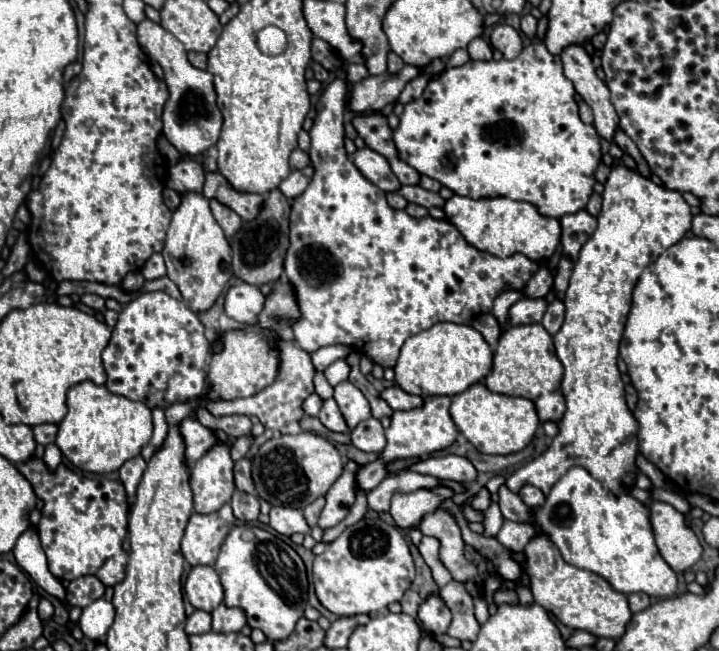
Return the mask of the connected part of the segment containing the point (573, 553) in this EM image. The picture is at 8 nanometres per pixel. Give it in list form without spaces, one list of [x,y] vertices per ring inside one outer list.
[[[580,466],[570,468],[566,476],[554,484],[544,506],[534,512],[534,522],[504,520],[496,538],[508,550],[518,552],[538,530],[558,546],[568,564],[602,576],[622,594],[644,592],[654,598],[670,598],[678,588],[674,570],[658,554],[648,508],[632,496],[616,498],[608,494],[606,488]]]

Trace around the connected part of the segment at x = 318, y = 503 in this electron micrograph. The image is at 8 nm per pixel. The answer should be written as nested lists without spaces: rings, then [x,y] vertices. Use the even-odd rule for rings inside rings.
[[[318,498],[318,500],[314,500],[312,504],[308,504],[302,512],[304,512],[304,518],[306,518],[306,522],[308,522],[308,526],[310,528],[314,528],[316,526],[316,522],[318,522],[318,516],[320,516],[320,512],[322,512],[322,508],[324,508],[324,498]]]

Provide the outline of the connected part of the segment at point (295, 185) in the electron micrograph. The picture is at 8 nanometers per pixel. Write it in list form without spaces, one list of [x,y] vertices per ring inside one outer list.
[[[312,166],[302,168],[302,170],[294,170],[278,188],[292,202],[294,198],[298,198],[298,194],[302,194],[302,190],[306,190],[312,174],[314,174],[314,168]]]

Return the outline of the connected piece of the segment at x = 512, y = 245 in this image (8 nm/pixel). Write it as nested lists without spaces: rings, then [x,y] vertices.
[[[454,194],[444,204],[446,218],[458,228],[458,232],[474,248],[506,258],[516,252],[528,256],[530,260],[542,262],[550,258],[560,244],[560,222],[556,218],[546,218],[528,202],[514,202],[510,198],[466,198]]]

